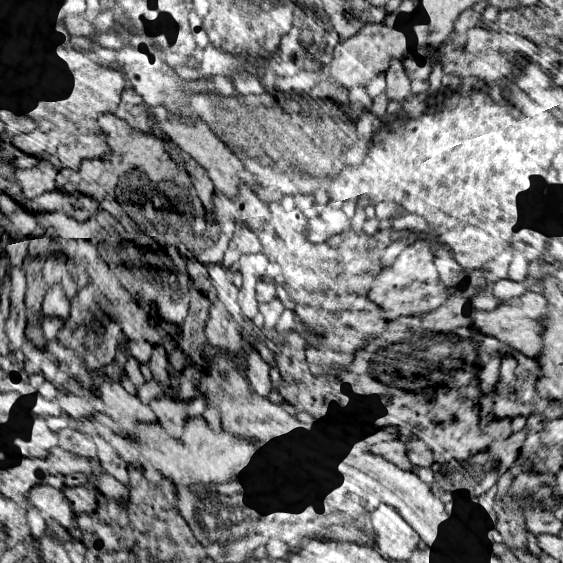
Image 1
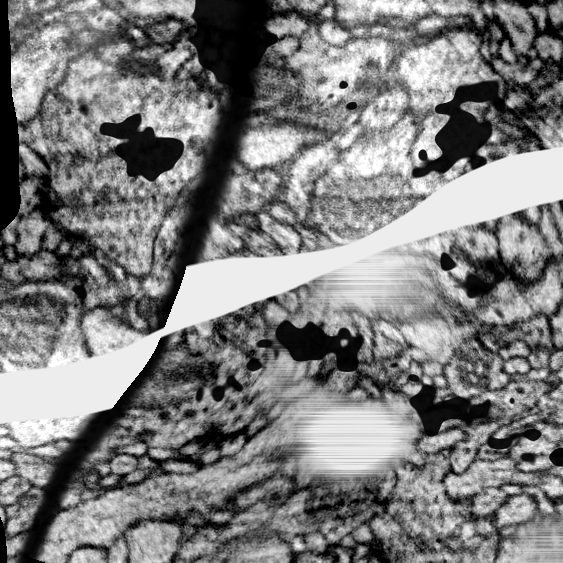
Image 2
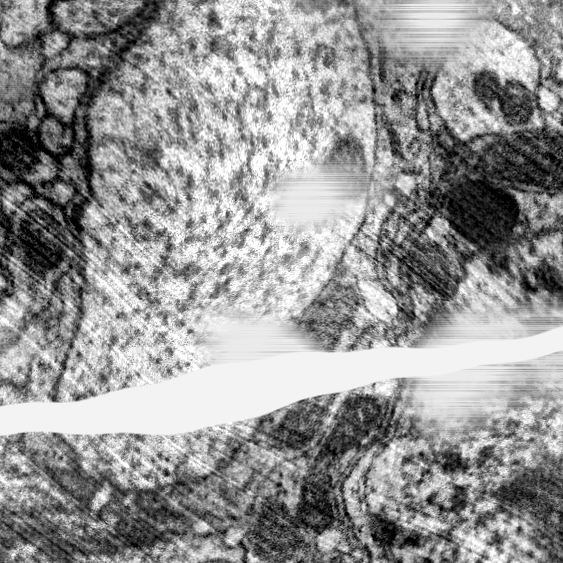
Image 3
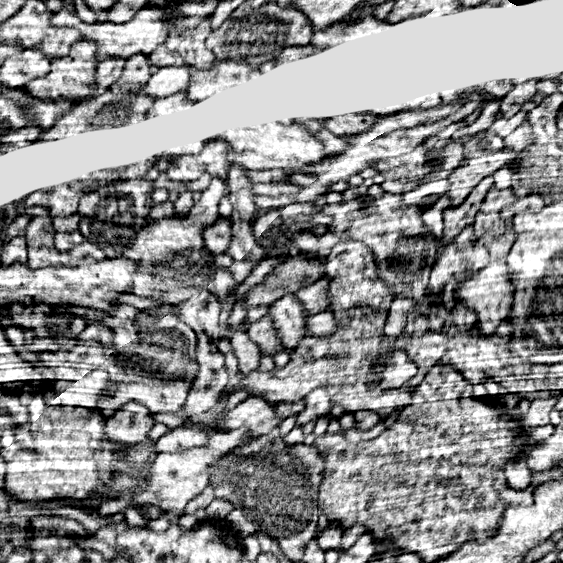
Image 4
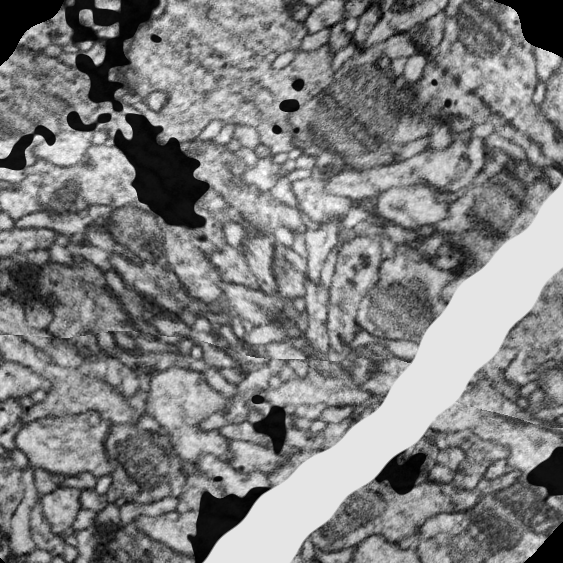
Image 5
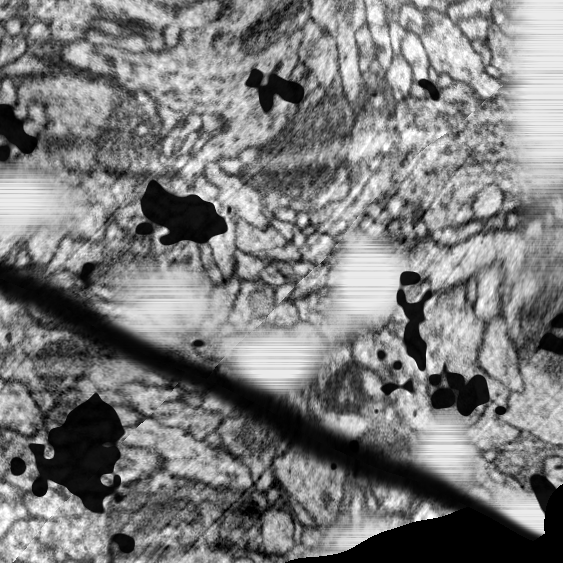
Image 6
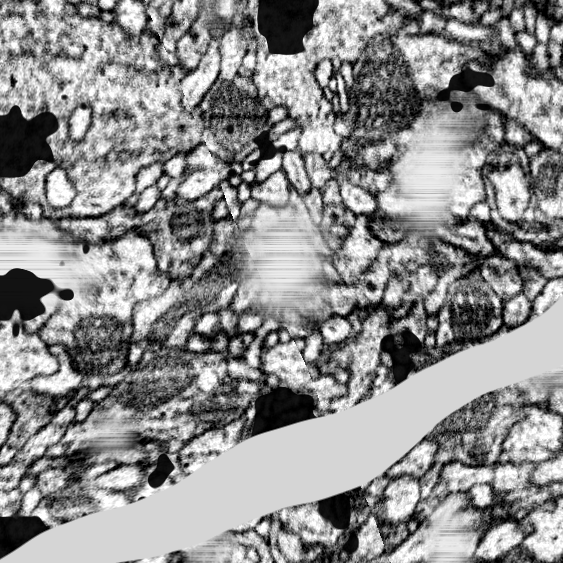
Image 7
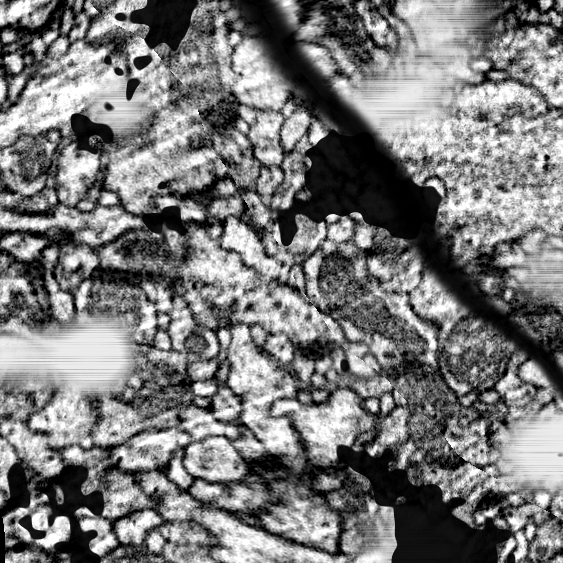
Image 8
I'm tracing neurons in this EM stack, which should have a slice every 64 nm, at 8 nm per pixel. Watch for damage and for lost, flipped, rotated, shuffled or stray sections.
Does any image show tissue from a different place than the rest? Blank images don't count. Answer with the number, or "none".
3

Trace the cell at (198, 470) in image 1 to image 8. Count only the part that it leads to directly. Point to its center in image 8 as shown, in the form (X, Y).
(333, 428)

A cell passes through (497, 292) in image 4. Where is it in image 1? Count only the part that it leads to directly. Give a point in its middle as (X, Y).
(519, 323)

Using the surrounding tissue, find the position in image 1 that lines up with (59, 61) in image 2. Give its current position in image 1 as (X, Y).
(502, 78)

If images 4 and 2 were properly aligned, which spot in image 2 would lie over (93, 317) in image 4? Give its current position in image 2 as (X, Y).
(473, 239)

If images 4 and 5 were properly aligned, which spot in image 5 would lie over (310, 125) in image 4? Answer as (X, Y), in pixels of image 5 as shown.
(147, 409)

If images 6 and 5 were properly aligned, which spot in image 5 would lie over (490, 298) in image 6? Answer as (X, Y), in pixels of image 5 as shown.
(102, 131)

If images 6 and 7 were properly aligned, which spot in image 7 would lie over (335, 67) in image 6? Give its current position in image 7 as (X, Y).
(224, 63)

